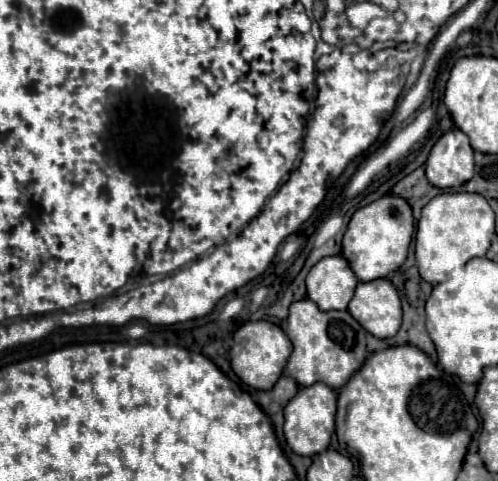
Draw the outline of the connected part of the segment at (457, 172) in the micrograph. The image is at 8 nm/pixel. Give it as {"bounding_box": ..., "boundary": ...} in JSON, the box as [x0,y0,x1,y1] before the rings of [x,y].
{"bounding_box":[425,129,473,189],"boundary":[[[451,129],[439,137],[427,157],[425,175],[431,185],[441,189],[467,183],[473,177],[473,149],[469,137],[459,129]]]}

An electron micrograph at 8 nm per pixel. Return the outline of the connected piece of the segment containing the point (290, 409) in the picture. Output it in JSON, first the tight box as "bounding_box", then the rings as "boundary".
{"bounding_box":[285,383,337,455],"boundary":[[[315,383],[311,387],[301,387],[299,393],[285,407],[285,439],[287,445],[297,455],[317,455],[329,447],[331,435],[335,431],[335,409],[337,395],[325,383]]]}

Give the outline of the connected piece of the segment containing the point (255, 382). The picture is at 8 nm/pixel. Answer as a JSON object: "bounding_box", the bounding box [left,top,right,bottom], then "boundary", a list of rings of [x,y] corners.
{"bounding_box":[229,321,291,391],"boundary":[[[249,321],[249,323],[245,323],[241,329],[235,331],[233,347],[229,351],[229,359],[231,359],[231,367],[233,367],[235,375],[245,385],[249,385],[253,389],[261,389],[261,391],[267,391],[277,383],[277,379],[281,377],[281,373],[285,369],[289,355],[291,355],[289,337],[283,333],[281,327],[277,327],[269,321]]]}

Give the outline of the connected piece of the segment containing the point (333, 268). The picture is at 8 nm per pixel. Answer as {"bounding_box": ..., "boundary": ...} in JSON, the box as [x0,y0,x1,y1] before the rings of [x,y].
{"bounding_box":[307,255,357,311],"boundary":[[[341,255],[323,257],[307,275],[307,297],[315,301],[321,311],[345,311],[357,283],[357,277]]]}

